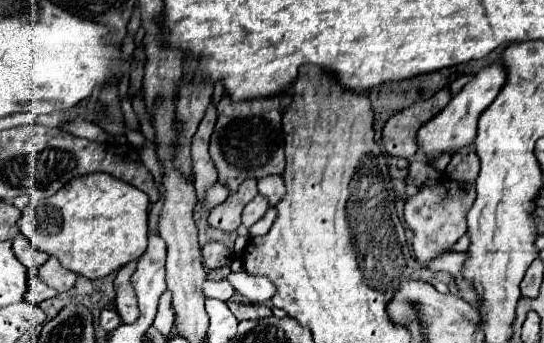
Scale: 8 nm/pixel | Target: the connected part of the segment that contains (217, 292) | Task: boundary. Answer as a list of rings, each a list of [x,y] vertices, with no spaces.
[[[206,280],[204,282],[204,294],[206,294],[206,298],[216,298],[216,300],[228,302],[234,296],[234,288],[228,280],[220,280],[220,282]]]

